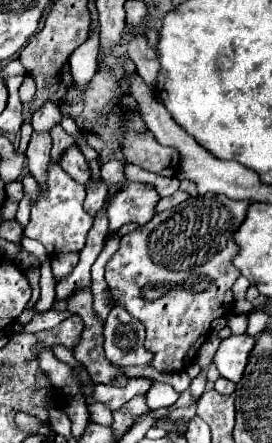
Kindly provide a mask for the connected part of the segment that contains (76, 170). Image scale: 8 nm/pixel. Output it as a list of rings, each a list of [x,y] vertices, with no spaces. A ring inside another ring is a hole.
[[[72,146],[70,150],[66,150],[66,154],[60,160],[60,166],[78,182],[78,184],[86,184],[90,180],[90,166],[88,160],[84,158],[84,154],[78,150],[78,146]]]

